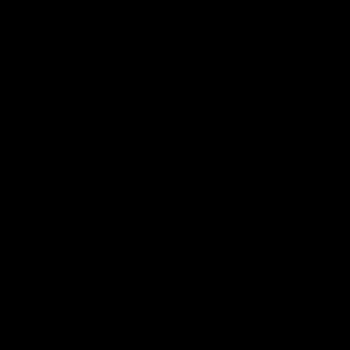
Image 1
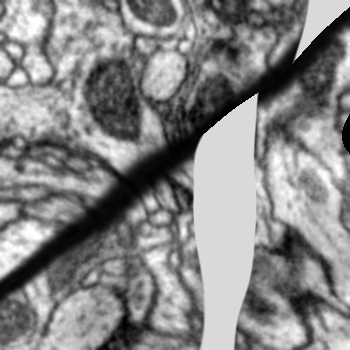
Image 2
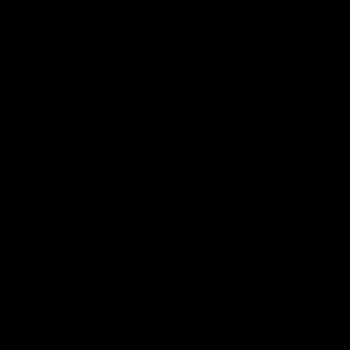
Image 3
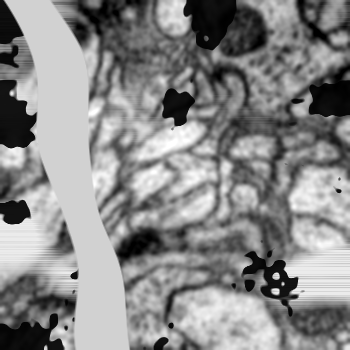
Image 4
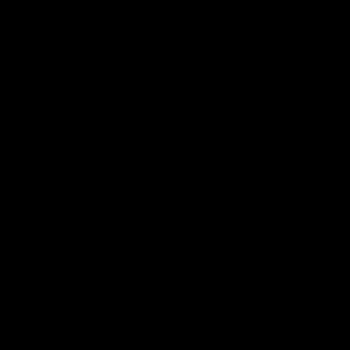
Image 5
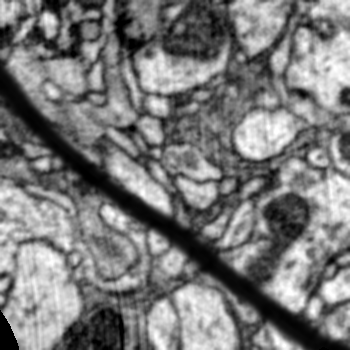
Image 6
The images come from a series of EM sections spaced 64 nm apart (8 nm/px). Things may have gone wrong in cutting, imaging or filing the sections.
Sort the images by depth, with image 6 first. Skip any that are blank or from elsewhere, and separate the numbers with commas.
6, 4, 2

